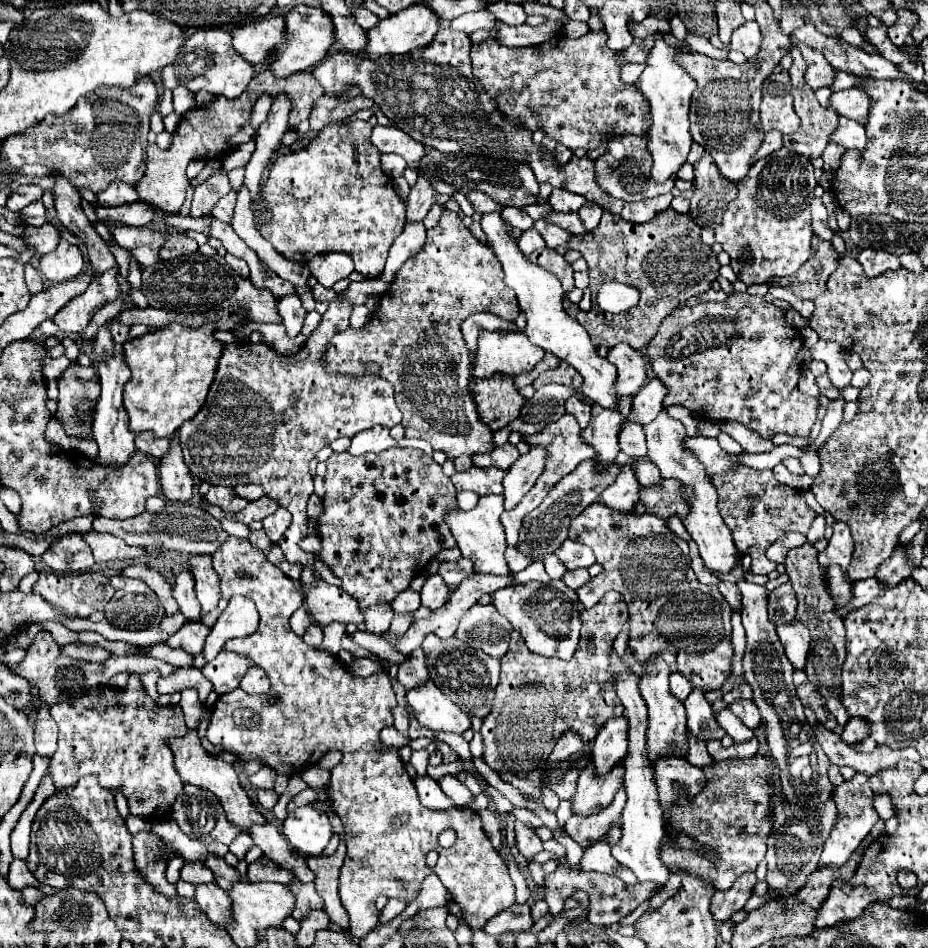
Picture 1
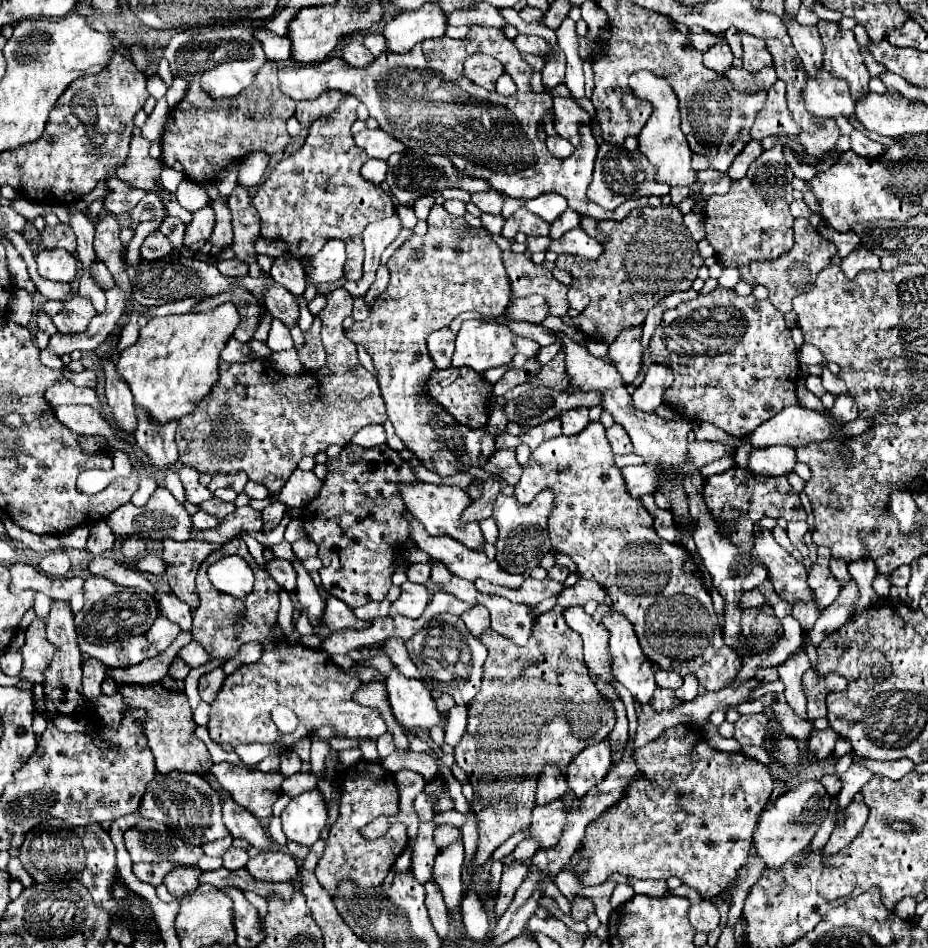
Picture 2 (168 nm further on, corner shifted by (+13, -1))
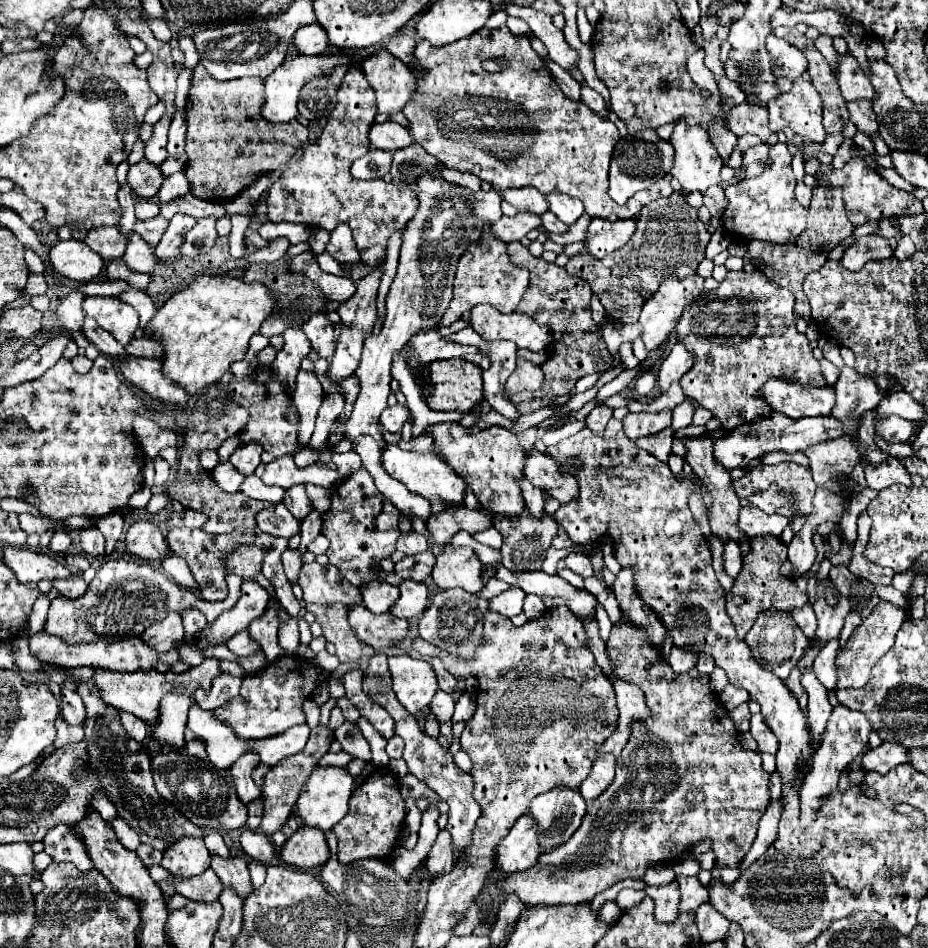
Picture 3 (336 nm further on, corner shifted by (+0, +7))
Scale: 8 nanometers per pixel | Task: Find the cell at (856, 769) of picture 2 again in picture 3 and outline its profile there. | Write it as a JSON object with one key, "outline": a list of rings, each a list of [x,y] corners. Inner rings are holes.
{"outline":[[[882,742],[878,748],[866,750],[862,754],[862,768],[864,772],[878,772],[886,774],[890,768],[904,764],[906,760],[906,748],[898,742]]]}

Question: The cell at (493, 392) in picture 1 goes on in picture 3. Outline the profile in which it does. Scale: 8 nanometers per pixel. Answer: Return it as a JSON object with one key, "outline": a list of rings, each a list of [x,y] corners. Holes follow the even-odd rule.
{"outline":[[[462,358],[446,360],[446,362],[432,362],[430,364],[430,386],[426,382],[426,390],[422,390],[428,406],[436,412],[460,412],[470,414],[476,406],[482,404],[482,372],[480,366],[466,362]]]}

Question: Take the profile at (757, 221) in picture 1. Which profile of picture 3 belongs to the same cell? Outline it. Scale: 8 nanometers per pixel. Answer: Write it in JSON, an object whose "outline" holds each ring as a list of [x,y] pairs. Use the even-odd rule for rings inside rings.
{"outline":[[[774,144],[766,160],[766,168],[756,178],[744,178],[738,184],[728,184],[724,188],[728,198],[728,208],[722,214],[722,226],[730,236],[744,240],[762,240],[770,244],[786,244],[798,238],[806,230],[808,210],[794,198],[794,174],[792,174],[792,154],[786,144]]]}

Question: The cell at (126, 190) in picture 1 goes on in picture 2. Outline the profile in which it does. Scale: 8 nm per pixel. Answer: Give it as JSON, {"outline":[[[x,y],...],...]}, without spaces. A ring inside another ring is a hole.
{"outline":[[[117,176],[107,180],[107,186],[111,188],[111,194],[105,198],[103,214],[125,214],[137,206],[137,202],[147,194],[145,190],[137,190],[135,186],[127,186],[127,182],[121,182]]]}

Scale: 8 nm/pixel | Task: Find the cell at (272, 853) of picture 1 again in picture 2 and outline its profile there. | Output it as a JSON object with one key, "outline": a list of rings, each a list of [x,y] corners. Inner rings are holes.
{"outline":[[[229,796],[223,800],[223,822],[233,838],[245,838],[251,846],[269,850],[271,840],[259,826],[259,820],[253,818],[253,814],[249,814],[243,806],[237,806],[237,802],[233,802]]]}

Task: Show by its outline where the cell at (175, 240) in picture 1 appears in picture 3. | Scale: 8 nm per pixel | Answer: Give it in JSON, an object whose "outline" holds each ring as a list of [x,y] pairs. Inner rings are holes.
{"outline":[[[156,216],[152,220],[146,220],[146,222],[136,222],[136,232],[150,244],[150,246],[158,246],[160,244],[160,238],[162,234],[166,232],[168,228],[168,220],[164,220],[162,216]]]}

